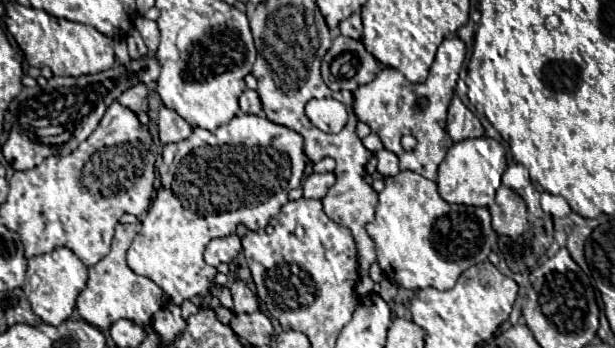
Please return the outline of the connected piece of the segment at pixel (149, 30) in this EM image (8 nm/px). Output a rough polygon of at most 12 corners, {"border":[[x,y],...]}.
{"border":[[137,19],[139,31],[149,53],[156,53],[160,31],[156,21]]}

